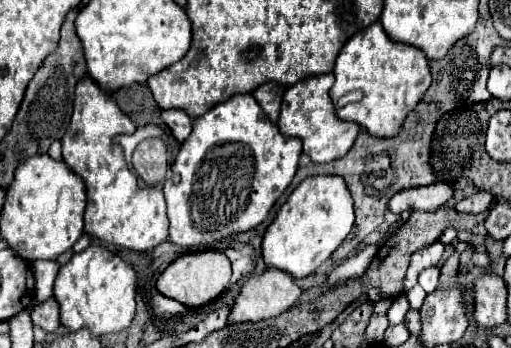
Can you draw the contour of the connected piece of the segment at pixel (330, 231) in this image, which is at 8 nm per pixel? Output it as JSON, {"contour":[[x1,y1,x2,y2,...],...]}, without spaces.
{"contour":[[340,175,306,177,278,209,272,225,262,237,262,257,268,267,282,269,294,277,314,273,342,241,354,225,352,197]]}

